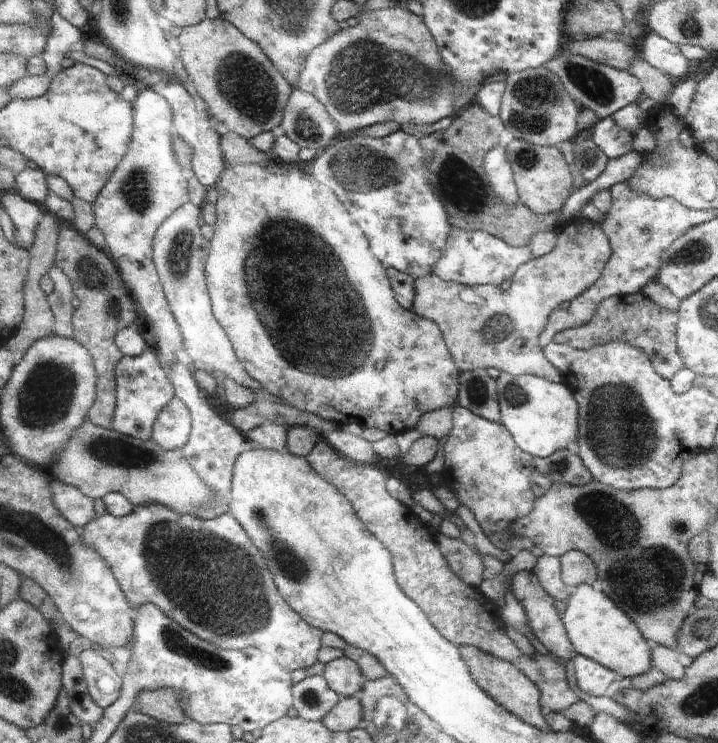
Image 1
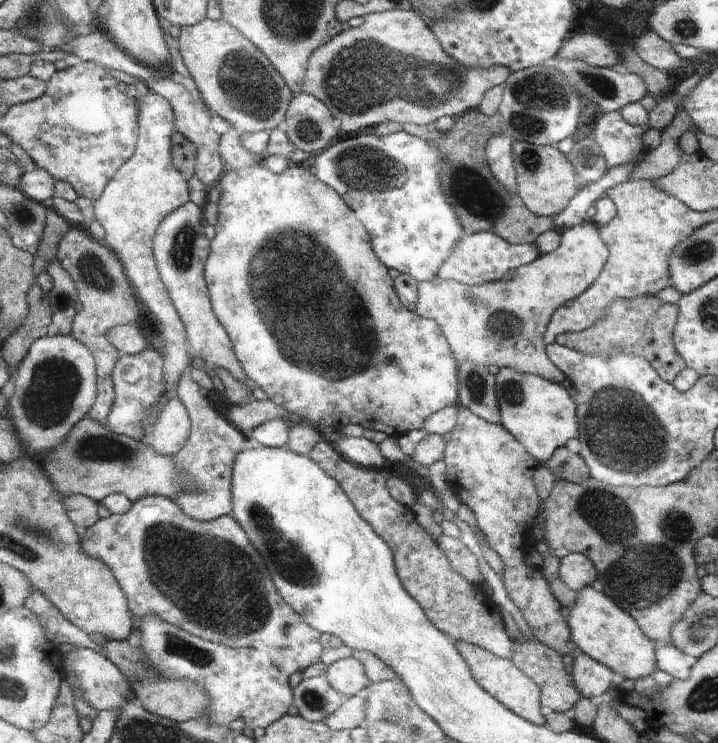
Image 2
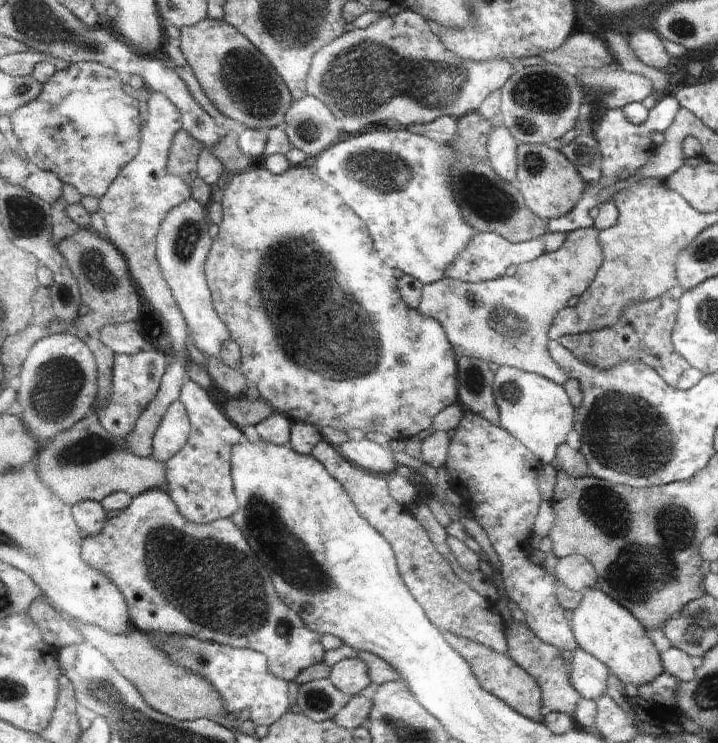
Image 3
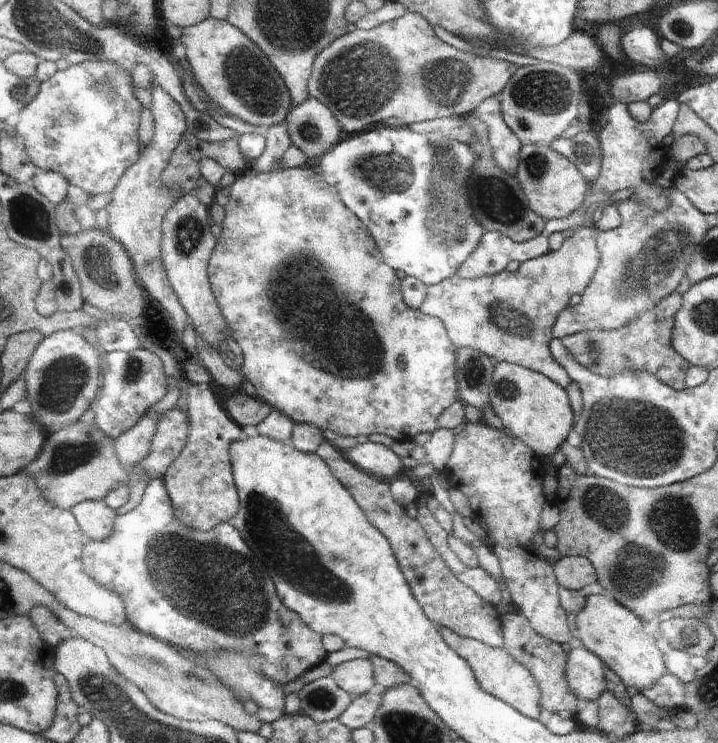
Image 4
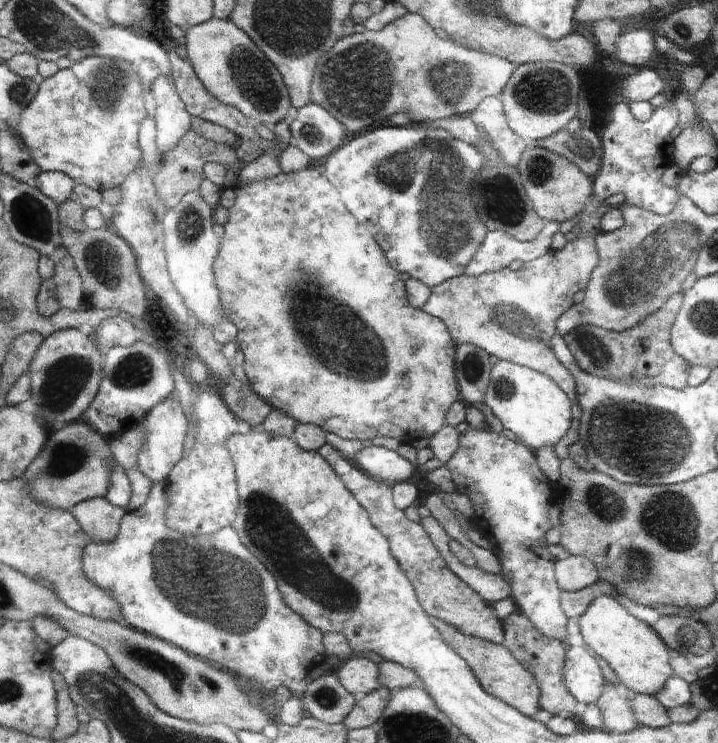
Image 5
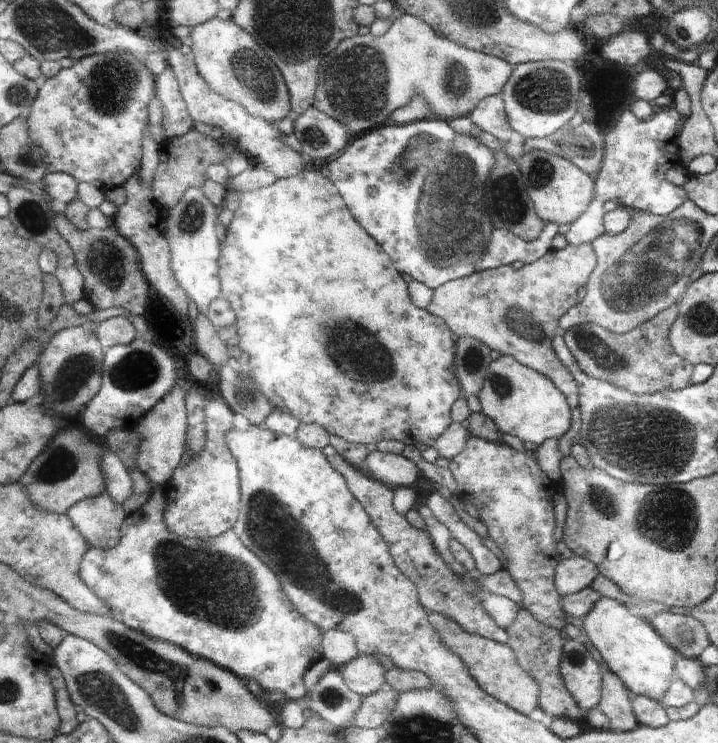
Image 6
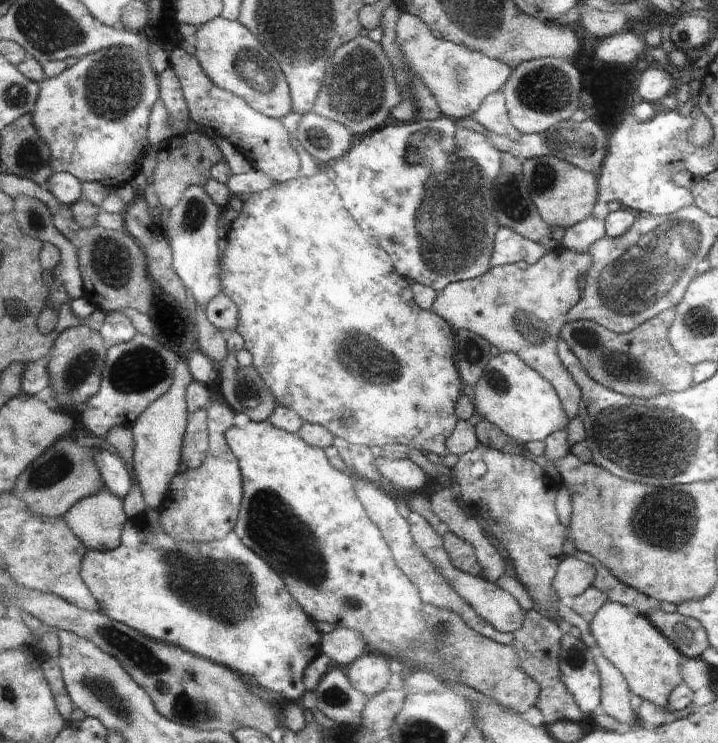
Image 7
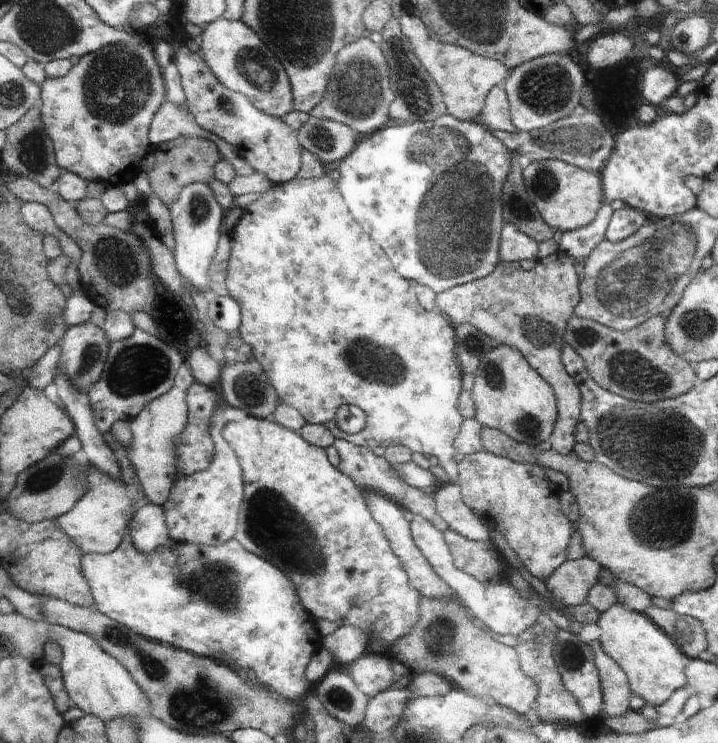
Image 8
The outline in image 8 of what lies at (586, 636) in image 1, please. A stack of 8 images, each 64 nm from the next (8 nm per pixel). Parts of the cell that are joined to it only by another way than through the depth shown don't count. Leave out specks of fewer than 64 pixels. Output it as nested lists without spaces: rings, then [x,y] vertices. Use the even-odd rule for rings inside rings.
[[[620,603],[600,613],[598,627],[602,630],[600,646],[626,674],[630,691],[654,707],[661,706],[678,688],[686,687],[684,654],[670,642],[667,634],[642,613],[630,612]]]

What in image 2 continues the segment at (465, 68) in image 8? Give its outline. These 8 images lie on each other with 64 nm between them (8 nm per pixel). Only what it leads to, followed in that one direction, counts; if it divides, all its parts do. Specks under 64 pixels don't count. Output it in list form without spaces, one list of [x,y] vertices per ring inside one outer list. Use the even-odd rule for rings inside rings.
[[[399,4],[393,10],[366,14],[358,28],[350,27],[320,46],[308,62],[303,92],[314,96],[325,105],[328,102],[332,114],[336,114],[336,118],[344,122],[344,132],[356,134],[380,122],[422,126],[430,125],[444,115],[456,118],[472,108],[480,108],[484,92],[494,86],[505,85],[509,77],[511,70],[506,66],[464,70],[444,52],[442,44],[435,34],[432,34],[431,27],[427,26],[420,14],[411,7]]]

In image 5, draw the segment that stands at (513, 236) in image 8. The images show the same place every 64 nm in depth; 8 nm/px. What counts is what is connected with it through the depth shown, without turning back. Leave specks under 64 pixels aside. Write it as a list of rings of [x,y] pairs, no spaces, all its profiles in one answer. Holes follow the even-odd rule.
[[[548,221],[546,228],[535,241],[518,242],[510,234],[501,231],[489,231],[478,253],[468,264],[464,274],[479,276],[494,273],[508,266],[512,260],[530,262],[550,250],[552,238],[559,232],[559,223]]]

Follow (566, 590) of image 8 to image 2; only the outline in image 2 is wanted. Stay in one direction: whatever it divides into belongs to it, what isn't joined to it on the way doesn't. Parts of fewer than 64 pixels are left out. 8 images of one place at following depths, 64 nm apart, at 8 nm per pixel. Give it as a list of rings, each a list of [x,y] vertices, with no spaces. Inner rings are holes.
[[[572,551],[561,559],[560,577],[566,586],[578,593],[584,586],[597,584],[599,572],[587,555]]]

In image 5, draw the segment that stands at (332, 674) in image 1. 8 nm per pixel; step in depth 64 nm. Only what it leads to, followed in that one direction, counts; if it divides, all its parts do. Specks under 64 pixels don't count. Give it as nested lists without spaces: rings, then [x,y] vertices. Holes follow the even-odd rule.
[[[361,656],[349,658],[335,676],[344,689],[356,697],[375,692],[380,684],[379,666]]]

